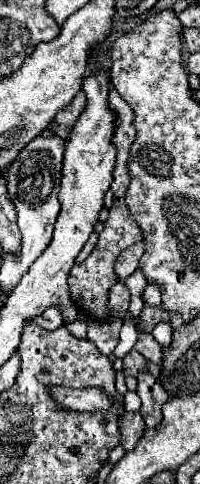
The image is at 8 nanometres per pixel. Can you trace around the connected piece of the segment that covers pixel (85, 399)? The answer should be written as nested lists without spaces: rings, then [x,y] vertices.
[[[52,387],[52,397],[74,411],[104,411],[112,407],[112,401],[100,389]]]

